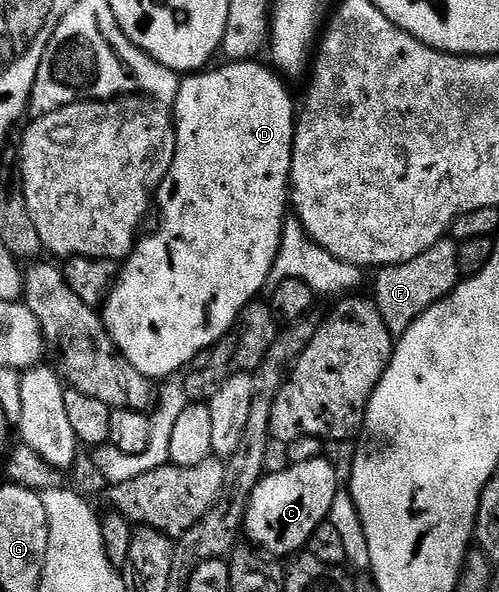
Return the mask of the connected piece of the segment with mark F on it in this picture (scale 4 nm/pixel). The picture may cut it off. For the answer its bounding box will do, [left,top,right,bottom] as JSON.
[374,237,462,336]

